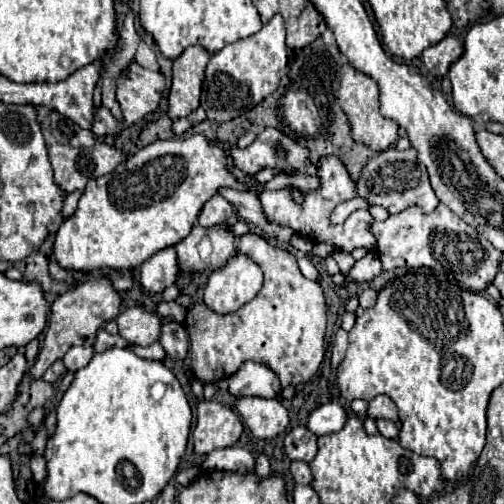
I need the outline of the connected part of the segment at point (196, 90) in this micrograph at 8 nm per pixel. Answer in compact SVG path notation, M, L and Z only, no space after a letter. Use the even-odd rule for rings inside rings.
M201 46L187 48L173 60L173 82L167 98L167 116L171 120L191 114L199 106L205 66L211 54Z

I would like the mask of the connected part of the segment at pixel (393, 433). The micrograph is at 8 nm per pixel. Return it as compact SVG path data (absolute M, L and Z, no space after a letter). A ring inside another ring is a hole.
M377 418L375 420L375 424L377 424L377 428L379 428L379 432L385 436L385 438L393 438L393 440L397 440L397 428L395 428L395 424L391 422L391 420L385 420L385 418Z

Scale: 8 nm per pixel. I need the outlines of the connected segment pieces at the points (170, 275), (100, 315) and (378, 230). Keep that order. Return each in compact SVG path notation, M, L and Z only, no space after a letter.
M165 248L141 266L139 272L141 290L147 294L159 294L177 280L177 274L179 274L177 254L173 248Z
M99 278L99 280L87 280L79 286L73 286L71 290L67 290L65 294L61 294L53 304L51 304L51 314L47 320L47 330L45 330L45 338L41 344L41 350L37 354L35 364L29 368L27 376L31 378L41 378L43 372L59 358L65 356L65 352L71 346L93 346L99 328L117 318L121 308L121 298L117 294L117 290L111 286L109 278Z
M441 202L429 214L425 214L419 206L409 206L399 214L391 214L385 222L373 222L371 232L377 236L377 250L383 270L405 266L428 267L443 272L444 269L439 262L447 260L459 284L471 292L483 292L487 282L493 282L495 274L499 272L501 252L493 248L485 238L477 234L473 226L463 222Z

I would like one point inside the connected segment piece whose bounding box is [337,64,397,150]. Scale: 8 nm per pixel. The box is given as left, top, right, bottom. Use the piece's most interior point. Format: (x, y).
(358, 93)

